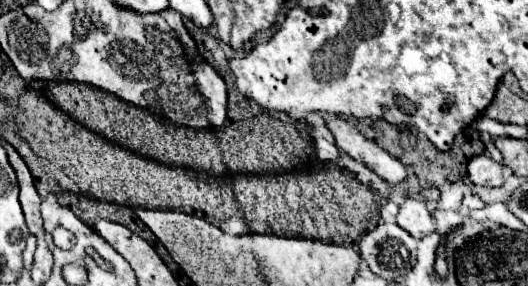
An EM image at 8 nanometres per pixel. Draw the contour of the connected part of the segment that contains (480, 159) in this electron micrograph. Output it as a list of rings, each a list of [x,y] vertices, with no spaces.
[[[476,155],[468,163],[468,179],[474,185],[496,187],[504,183],[504,165],[494,161],[490,155]]]

